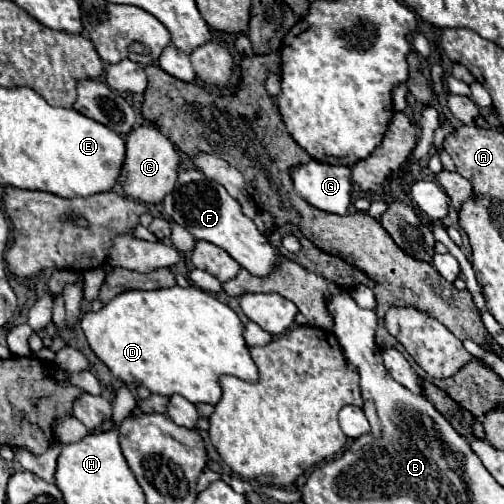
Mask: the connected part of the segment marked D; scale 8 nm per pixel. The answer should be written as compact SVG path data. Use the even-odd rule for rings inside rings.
M197 286L161 288L161 290L129 290L115 296L97 312L85 312L81 318L81 330L95 352L95 356L127 386L145 386L153 394L173 396L179 394L193 404L207 402L217 404L221 400L219 376L229 374L247 382L257 380L257 366L249 356L243 340L243 324L239 316L223 302L207 294Z

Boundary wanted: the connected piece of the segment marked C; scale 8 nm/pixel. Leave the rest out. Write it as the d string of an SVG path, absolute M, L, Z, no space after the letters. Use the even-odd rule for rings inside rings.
M157 122L141 124L127 134L127 158L121 172L121 184L129 198L145 204L157 204L169 194L177 182L181 156L177 146L159 130Z

